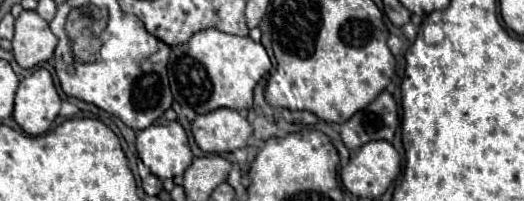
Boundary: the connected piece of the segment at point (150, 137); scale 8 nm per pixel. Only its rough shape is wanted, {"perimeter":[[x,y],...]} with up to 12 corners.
{"perimeter":[[164,117],[138,133],[142,163],[158,179],[192,163],[186,131]]}

